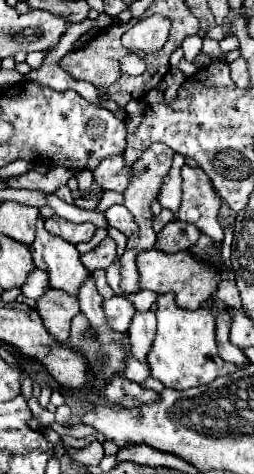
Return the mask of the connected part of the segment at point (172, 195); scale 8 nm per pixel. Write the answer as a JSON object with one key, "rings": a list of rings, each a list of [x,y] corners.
{"rings":[[[175,155],[173,157],[173,167],[171,167],[171,173],[165,181],[165,189],[159,193],[159,203],[161,207],[177,213],[179,211],[179,203],[181,203],[181,167],[185,165],[185,157],[183,155]]]}

